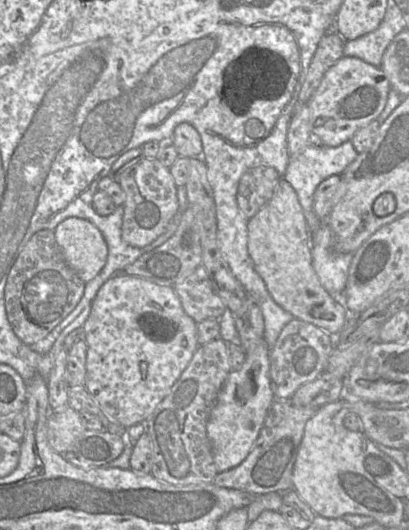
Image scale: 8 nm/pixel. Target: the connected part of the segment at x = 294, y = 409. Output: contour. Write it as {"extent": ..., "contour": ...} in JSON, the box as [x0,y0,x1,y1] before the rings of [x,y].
{"extent":[212,398,321,495],"contour":[[[291,398],[277,399],[268,409],[264,424],[249,454],[236,467],[218,472],[212,483],[219,487],[236,489],[252,495],[293,490],[292,474],[307,421],[321,406],[300,406]]]}

